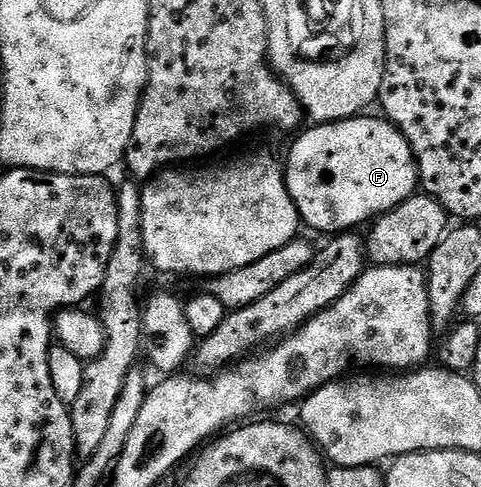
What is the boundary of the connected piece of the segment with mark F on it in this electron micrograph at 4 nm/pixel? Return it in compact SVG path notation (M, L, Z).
M373 114L337 120L333 124L317 124L309 126L313 127L309 129L306 127L296 137L298 140L289 152L289 161L284 161L285 185L295 202L297 215L317 232L345 234L357 230L360 224L368 225L374 218L390 212L418 191L417 162L413 159L409 143L394 124L384 118L376 120L369 115Z

